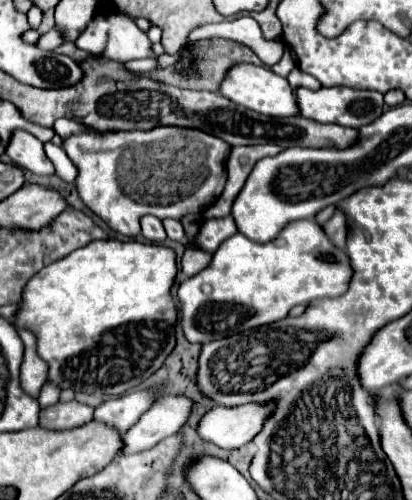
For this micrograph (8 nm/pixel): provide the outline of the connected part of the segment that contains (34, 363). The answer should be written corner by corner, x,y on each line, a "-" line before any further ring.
19,330
19,336
25,344
23,352
23,364
21,364
21,388
37,398
41,386
47,382
47,366
35,352
35,336
27,330

